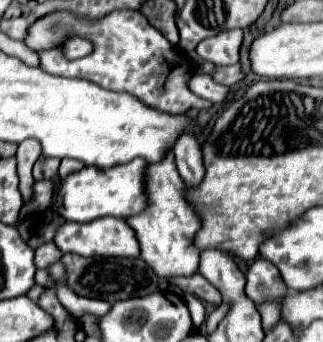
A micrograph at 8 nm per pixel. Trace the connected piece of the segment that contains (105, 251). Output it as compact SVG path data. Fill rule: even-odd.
M97 219L97 223L63 223L55 235L55 243L63 253L85 257L139 257L139 241L125 219Z

